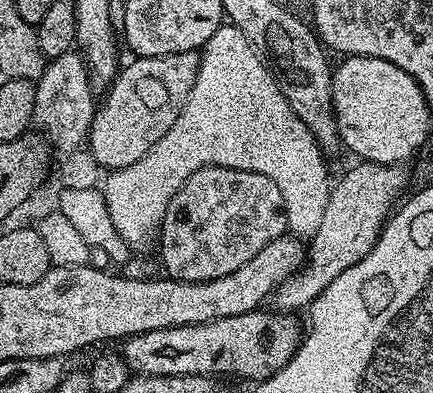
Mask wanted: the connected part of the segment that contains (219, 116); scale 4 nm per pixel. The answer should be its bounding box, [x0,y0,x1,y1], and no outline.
[104,23,332,250]

